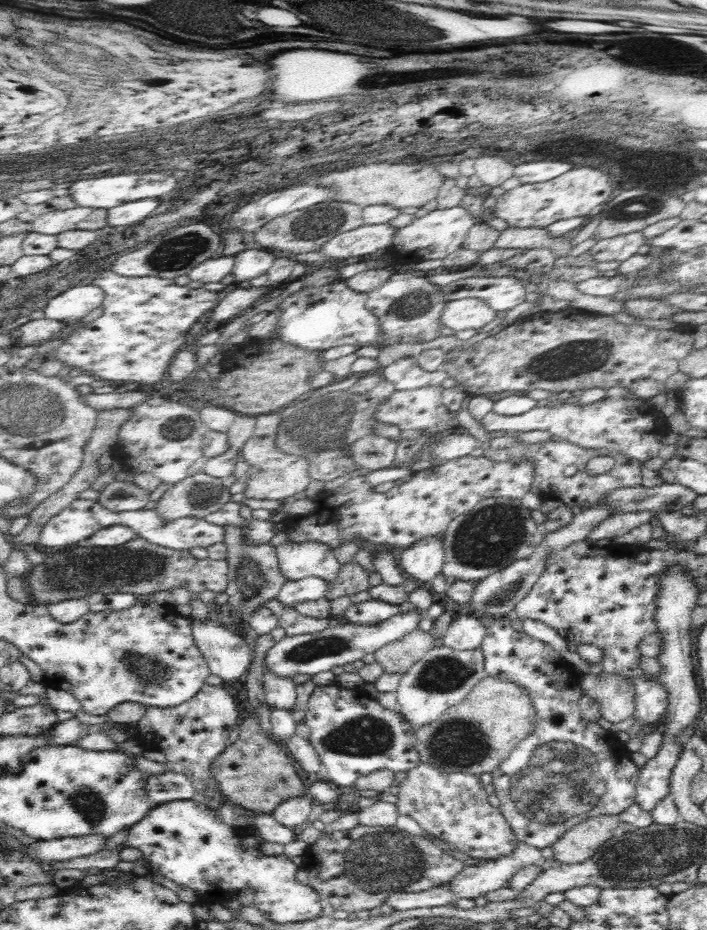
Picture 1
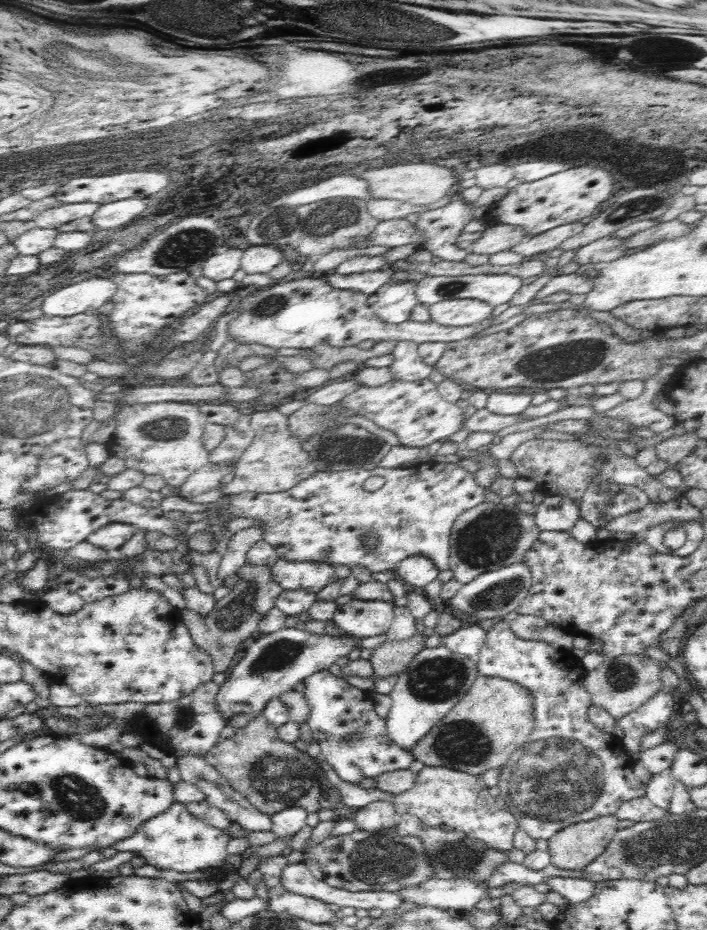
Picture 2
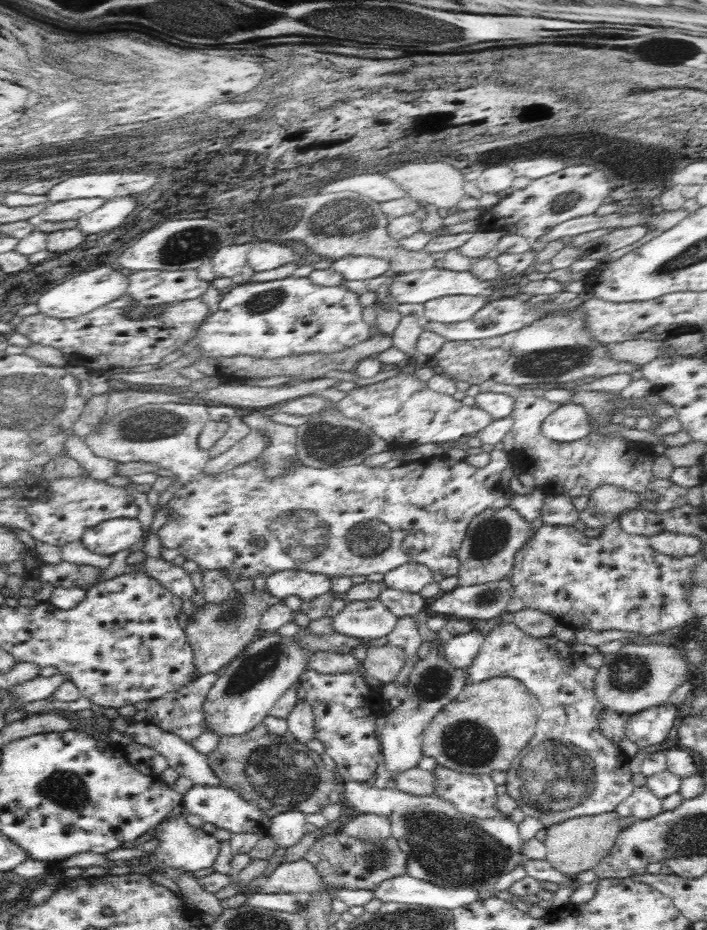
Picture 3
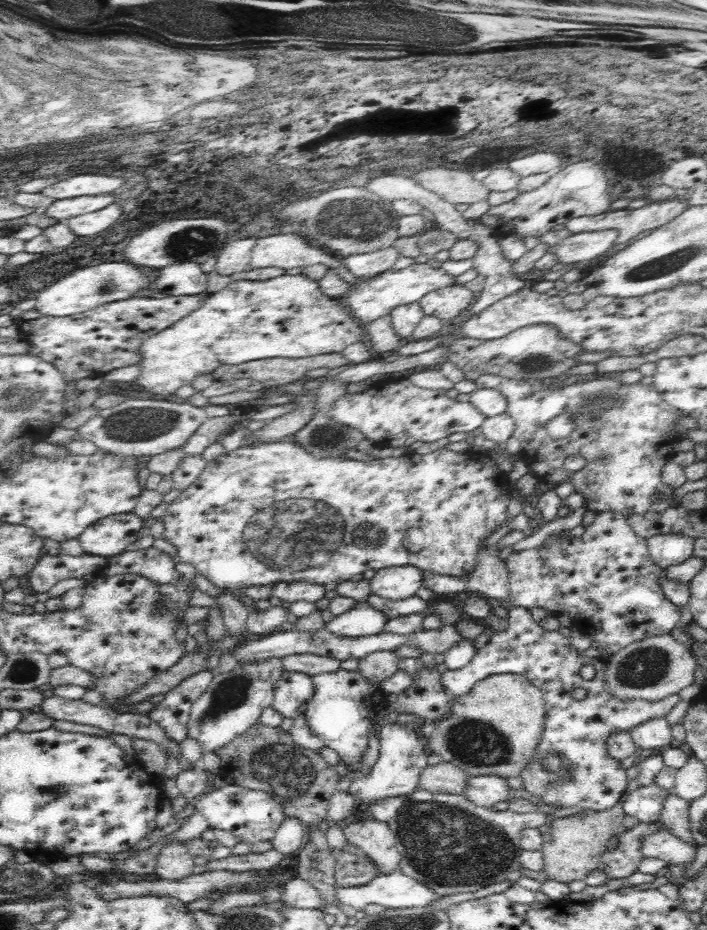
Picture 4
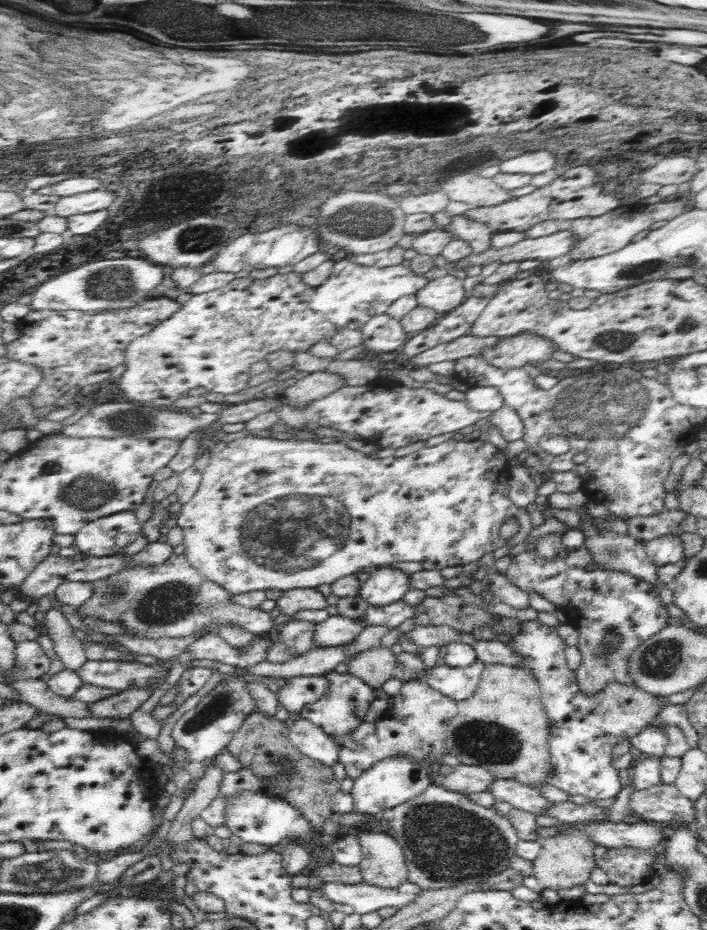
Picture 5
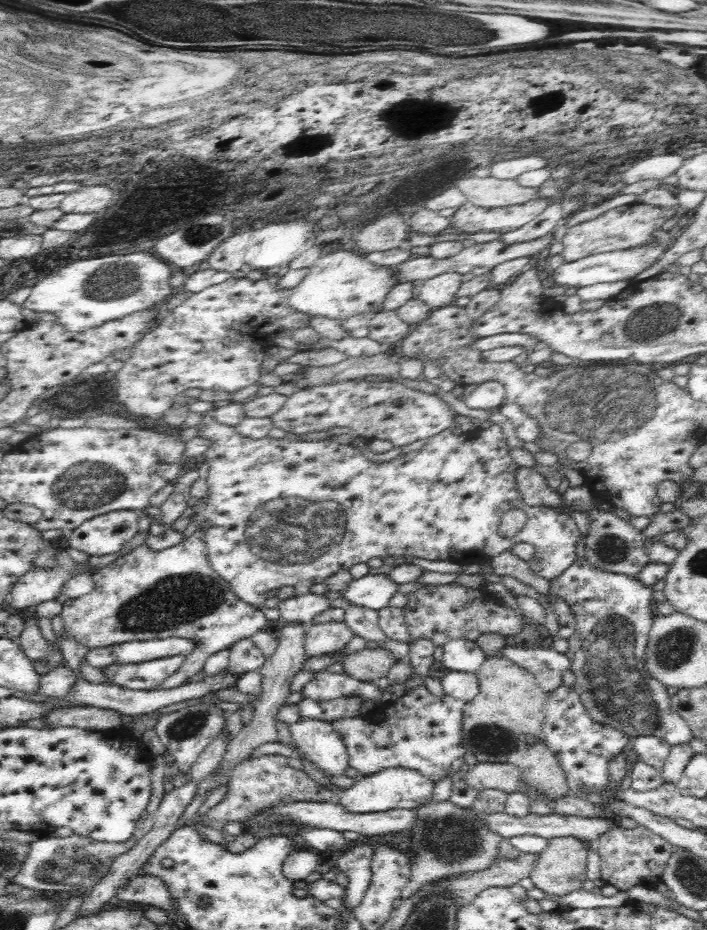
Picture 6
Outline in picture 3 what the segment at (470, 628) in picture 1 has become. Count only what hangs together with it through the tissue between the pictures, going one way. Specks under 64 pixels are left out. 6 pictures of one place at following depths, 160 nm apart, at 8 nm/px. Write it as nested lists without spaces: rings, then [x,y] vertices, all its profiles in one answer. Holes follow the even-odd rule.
[[[474,629],[452,636],[447,642],[441,643],[445,657],[452,666],[469,667],[483,646],[484,637]]]

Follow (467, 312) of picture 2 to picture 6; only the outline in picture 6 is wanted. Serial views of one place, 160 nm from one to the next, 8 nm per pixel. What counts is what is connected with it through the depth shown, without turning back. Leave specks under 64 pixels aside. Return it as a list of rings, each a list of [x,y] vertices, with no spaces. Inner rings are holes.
[[[452,272],[430,278],[421,285],[418,299],[432,309],[455,304],[456,292],[462,286],[461,279],[461,274]]]

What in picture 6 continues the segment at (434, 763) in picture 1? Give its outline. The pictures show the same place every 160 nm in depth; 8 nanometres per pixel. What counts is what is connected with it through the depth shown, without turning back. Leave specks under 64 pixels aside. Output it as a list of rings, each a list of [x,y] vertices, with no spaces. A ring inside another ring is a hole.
[[[487,657],[475,674],[479,680],[479,692],[471,702],[465,704],[461,719],[461,746],[466,753],[472,754],[478,763],[514,766],[521,771],[526,786],[536,788],[547,798],[562,798],[570,794],[565,773],[545,742],[543,724],[548,694],[540,689],[534,675],[504,657]]]

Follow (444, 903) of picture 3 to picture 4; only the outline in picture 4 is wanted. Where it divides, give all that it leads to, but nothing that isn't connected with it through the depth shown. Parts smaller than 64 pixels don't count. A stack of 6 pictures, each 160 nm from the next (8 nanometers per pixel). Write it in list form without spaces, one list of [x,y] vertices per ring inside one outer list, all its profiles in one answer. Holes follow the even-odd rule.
[[[400,868],[388,872],[388,874],[380,874],[371,880],[367,885],[359,887],[348,887],[342,888],[338,887],[336,889],[336,896],[339,902],[348,904],[356,910],[363,910],[368,904],[380,904],[384,908],[412,908],[412,907],[422,907],[430,905],[430,902],[436,902],[438,898],[443,896],[437,896],[437,894],[426,885],[406,876]]]

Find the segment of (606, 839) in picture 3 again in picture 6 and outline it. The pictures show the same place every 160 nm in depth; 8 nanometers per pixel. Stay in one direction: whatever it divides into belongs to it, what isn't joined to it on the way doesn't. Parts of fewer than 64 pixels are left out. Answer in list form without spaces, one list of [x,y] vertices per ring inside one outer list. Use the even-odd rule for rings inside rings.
[[[574,837],[552,838],[547,842],[545,850],[538,854],[534,870],[529,877],[536,888],[543,890],[548,895],[566,896],[580,889],[582,883],[589,879],[587,877],[588,852],[589,848],[584,845],[584,842]]]

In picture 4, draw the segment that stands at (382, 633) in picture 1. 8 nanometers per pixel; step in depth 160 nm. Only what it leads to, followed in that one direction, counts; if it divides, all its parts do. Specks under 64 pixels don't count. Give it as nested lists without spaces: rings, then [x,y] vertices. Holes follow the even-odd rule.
[[[281,658],[240,660],[229,672],[213,675],[208,689],[192,704],[189,738],[202,745],[204,753],[216,751],[258,724],[262,713],[274,700],[275,684],[286,671]]]

